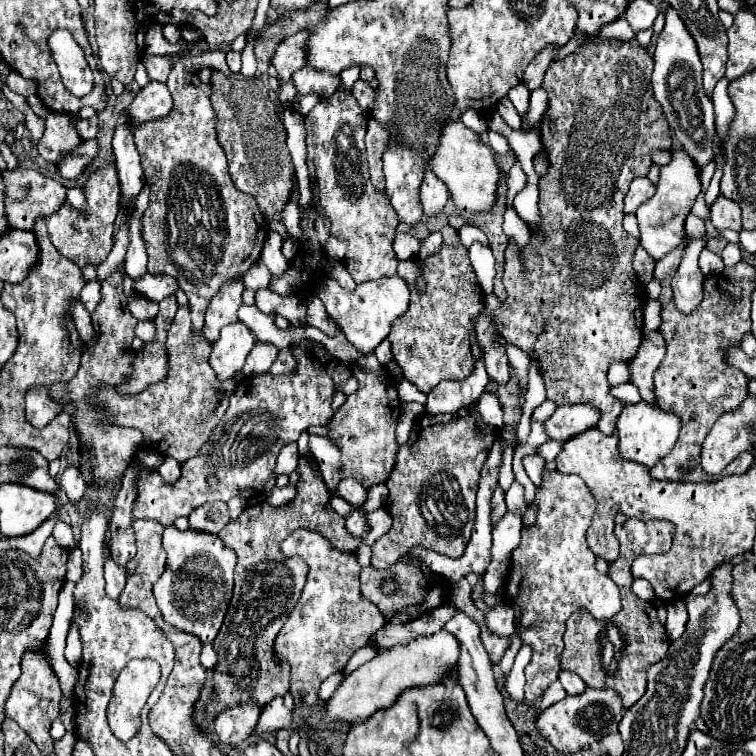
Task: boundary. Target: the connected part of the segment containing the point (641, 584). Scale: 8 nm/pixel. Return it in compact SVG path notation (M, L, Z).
M635 579L632 590L640 599L645 601L651 601L655 597L651 584L645 579Z

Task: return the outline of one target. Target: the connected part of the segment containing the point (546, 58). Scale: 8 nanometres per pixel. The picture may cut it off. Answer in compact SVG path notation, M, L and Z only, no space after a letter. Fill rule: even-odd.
M553 45L551 47L545 47L531 63L529 63L529 67L525 69L525 77L523 77L523 85L529 89L529 91L533 91L533 89L539 89L541 87L541 83L543 83L543 75L545 75L545 71L547 71L547 67L551 65L551 55L553 55Z

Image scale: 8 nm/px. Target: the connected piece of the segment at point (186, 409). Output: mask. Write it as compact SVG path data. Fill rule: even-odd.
M177 309L167 337L167 357L169 373L163 381L149 385L143 393L135 397L113 395L113 387L103 389L101 399L109 405L111 415L117 425L135 427L143 433L143 443L155 447L161 455L169 455L183 463L187 457L197 455L199 447L207 443L211 429L223 418L229 406L230 396L236 391L238 382L235 379L219 381L209 367L209 349L211 343L203 337L191 333L189 309Z

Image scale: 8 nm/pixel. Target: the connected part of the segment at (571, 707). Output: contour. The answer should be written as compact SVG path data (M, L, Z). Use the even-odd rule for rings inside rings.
M587 689L581 695L565 697L549 709L541 711L537 719L537 729L563 753L575 753L589 747L595 741L601 741L605 735L617 731L617 723L623 717L623 703L617 691L613 689Z

